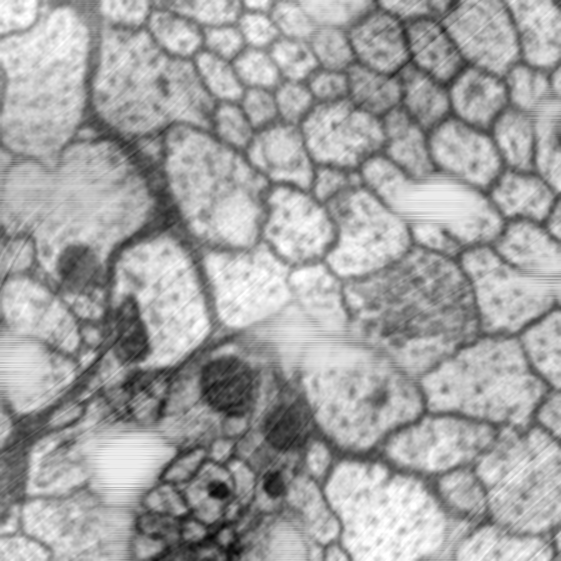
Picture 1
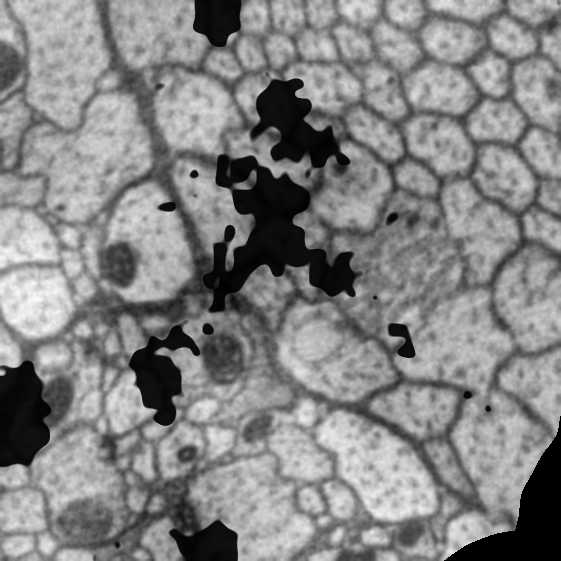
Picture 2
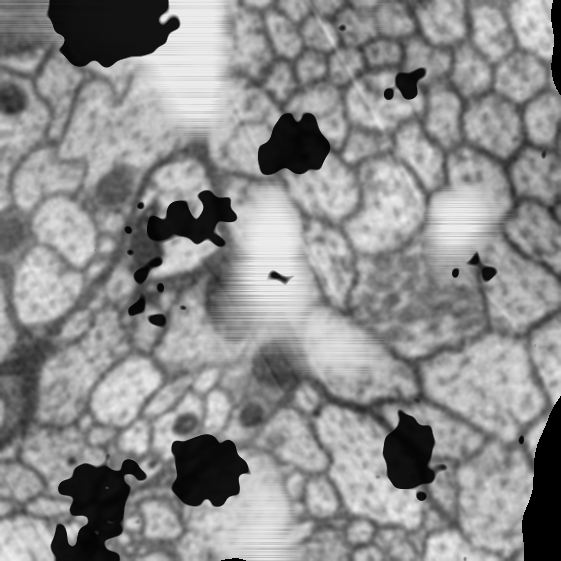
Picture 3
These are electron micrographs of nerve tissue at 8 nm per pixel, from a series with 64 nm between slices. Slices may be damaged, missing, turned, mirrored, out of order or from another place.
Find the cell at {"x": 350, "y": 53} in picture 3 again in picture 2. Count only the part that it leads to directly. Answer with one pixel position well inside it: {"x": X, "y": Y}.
{"x": 279, "y": 49}

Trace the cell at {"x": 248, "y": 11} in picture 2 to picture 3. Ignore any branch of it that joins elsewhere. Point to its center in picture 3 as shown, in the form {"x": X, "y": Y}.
{"x": 321, "y": 34}

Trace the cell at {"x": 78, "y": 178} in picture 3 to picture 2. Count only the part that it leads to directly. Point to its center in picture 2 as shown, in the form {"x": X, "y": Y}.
{"x": 7, "y": 188}

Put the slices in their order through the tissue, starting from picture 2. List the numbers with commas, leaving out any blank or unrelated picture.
2, 1, 3

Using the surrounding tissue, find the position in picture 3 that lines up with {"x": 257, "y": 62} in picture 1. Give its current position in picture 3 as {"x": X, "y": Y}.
{"x": 317, "y": 21}

